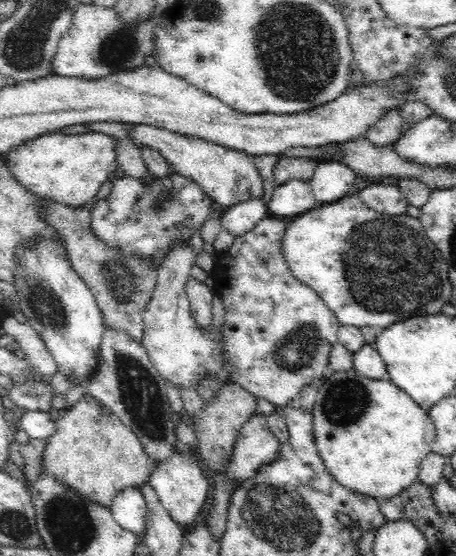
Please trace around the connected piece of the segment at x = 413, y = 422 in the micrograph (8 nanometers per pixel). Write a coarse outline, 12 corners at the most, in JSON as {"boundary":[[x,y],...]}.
{"boundary":[[331,372],[312,408],[335,482],[376,501],[418,480],[434,426],[387,379]]}

